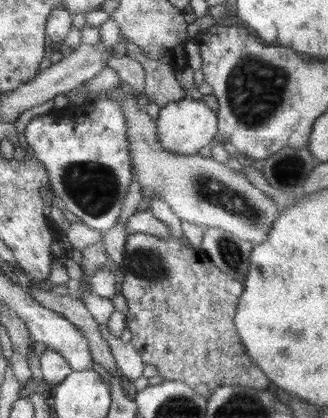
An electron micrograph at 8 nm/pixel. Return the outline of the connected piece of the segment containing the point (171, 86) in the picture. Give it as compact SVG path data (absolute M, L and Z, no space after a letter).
M123 37L121 43L125 44L126 56L136 59L144 67L145 77L148 81L146 87L146 102L154 102L162 108L170 102L182 101L188 97L182 85L176 79L176 72L168 63L162 63L160 59L150 59L144 55L142 49L132 43L127 37Z

